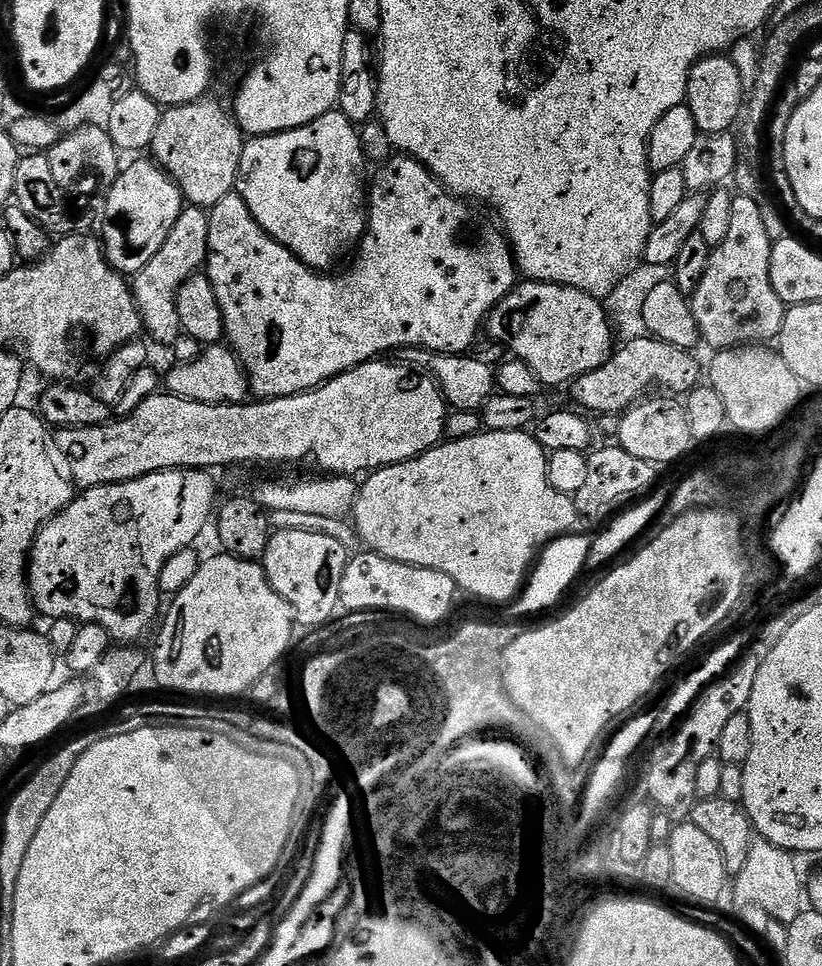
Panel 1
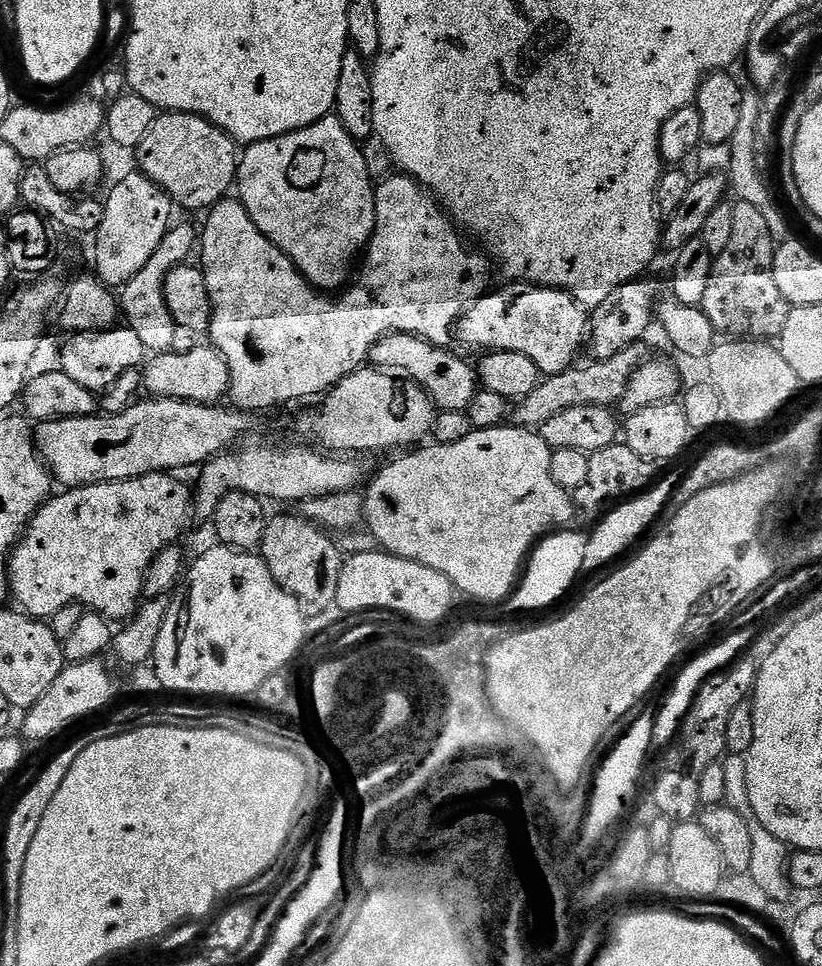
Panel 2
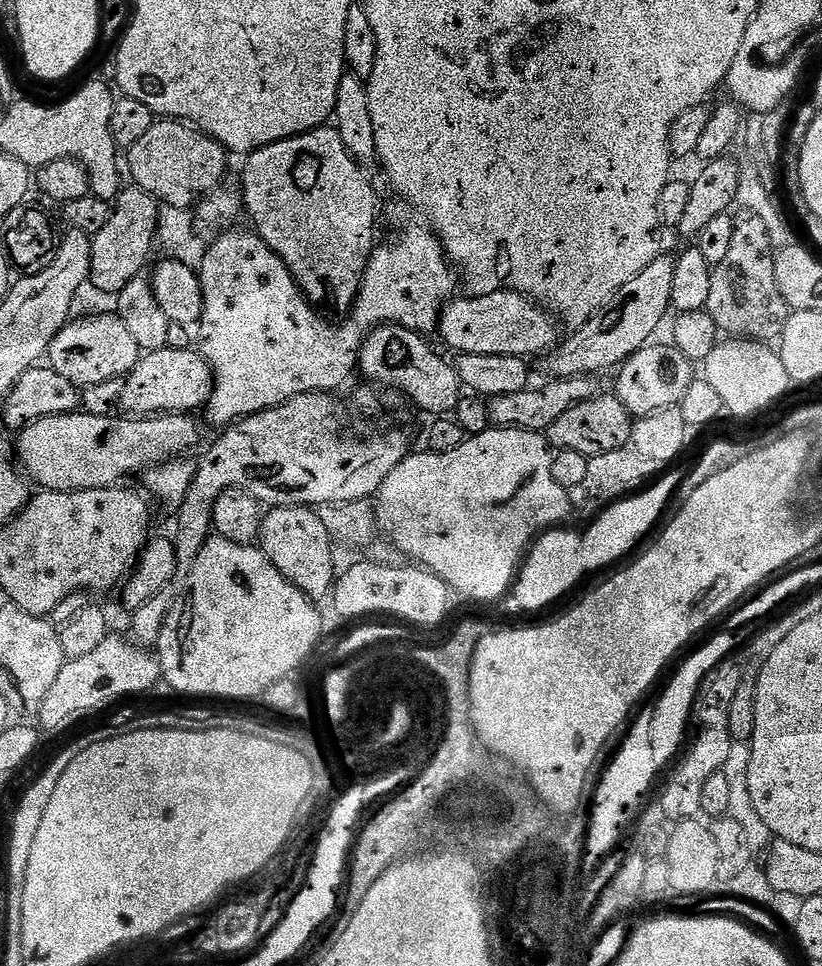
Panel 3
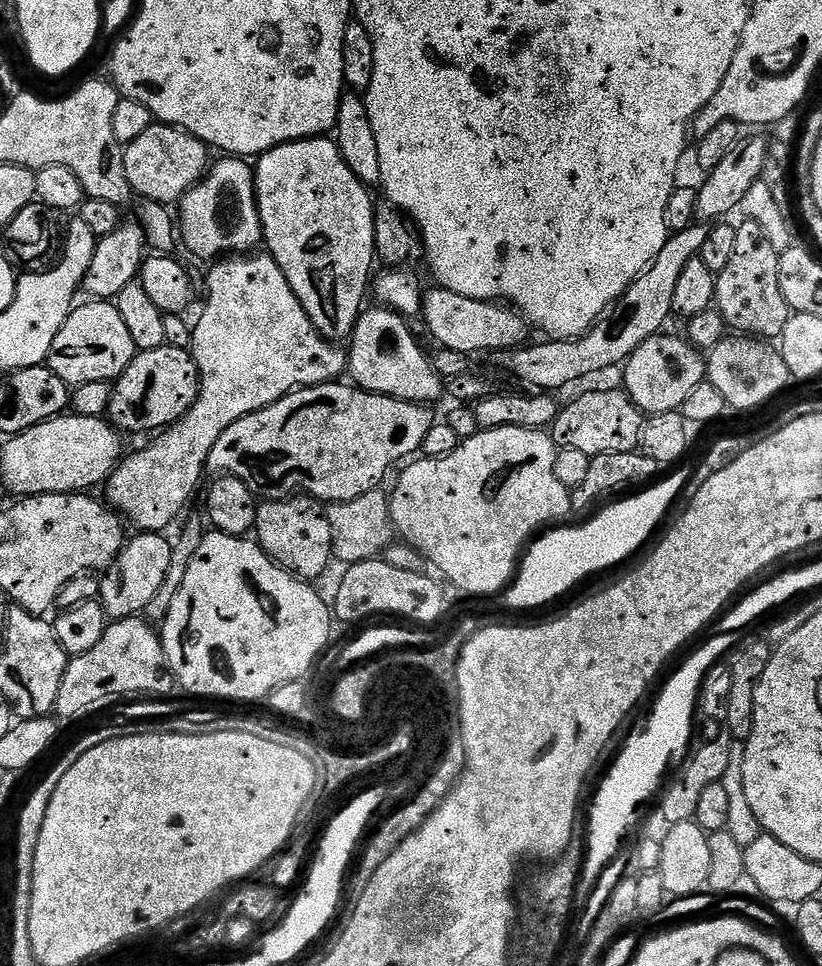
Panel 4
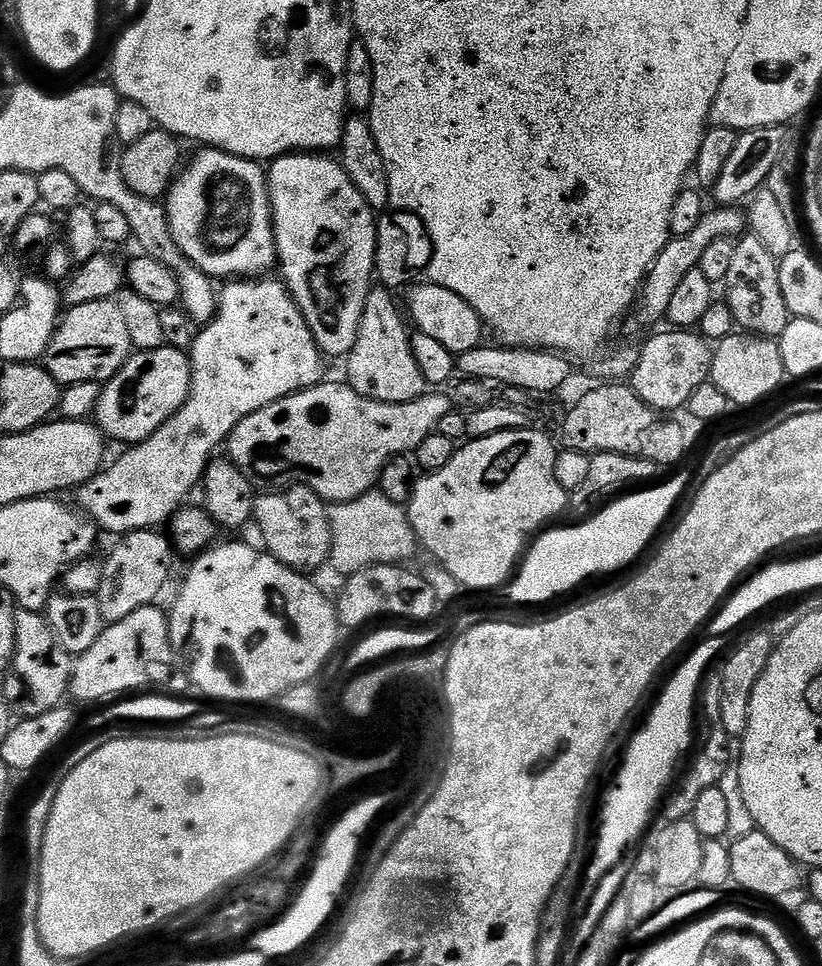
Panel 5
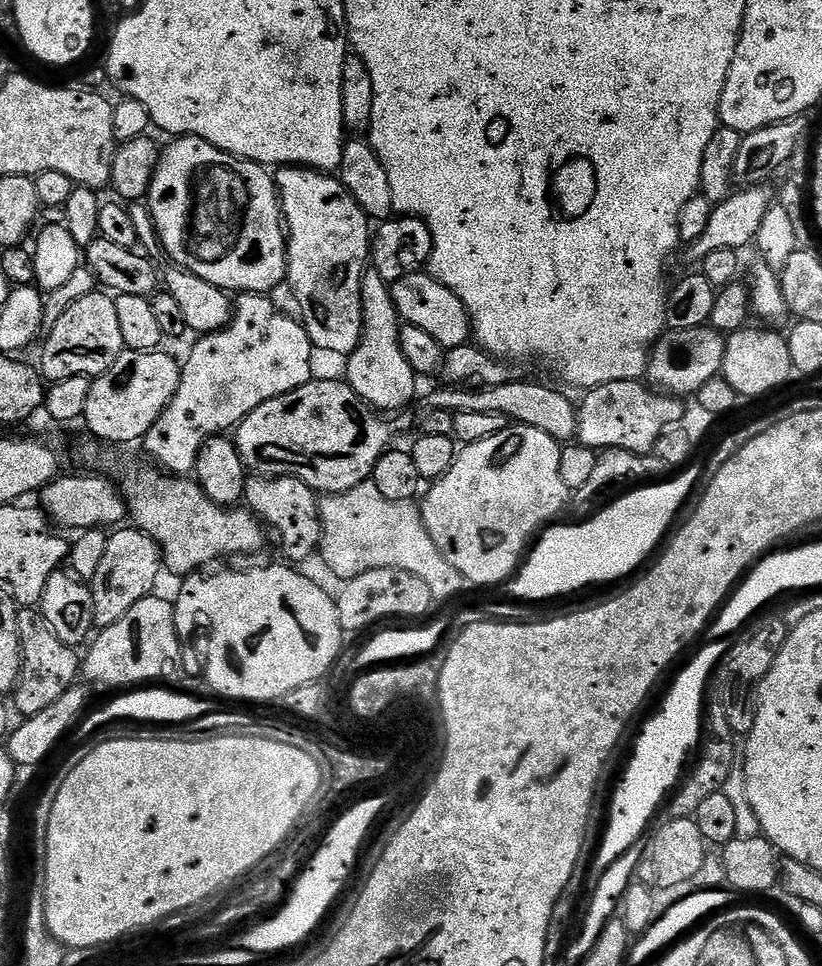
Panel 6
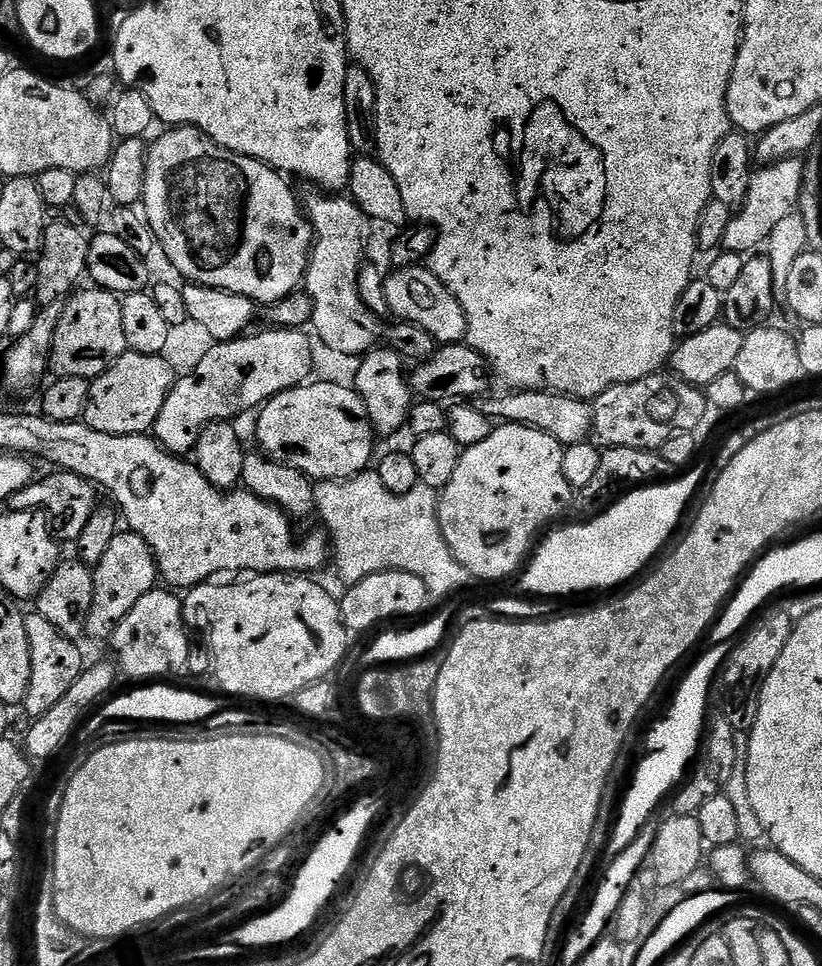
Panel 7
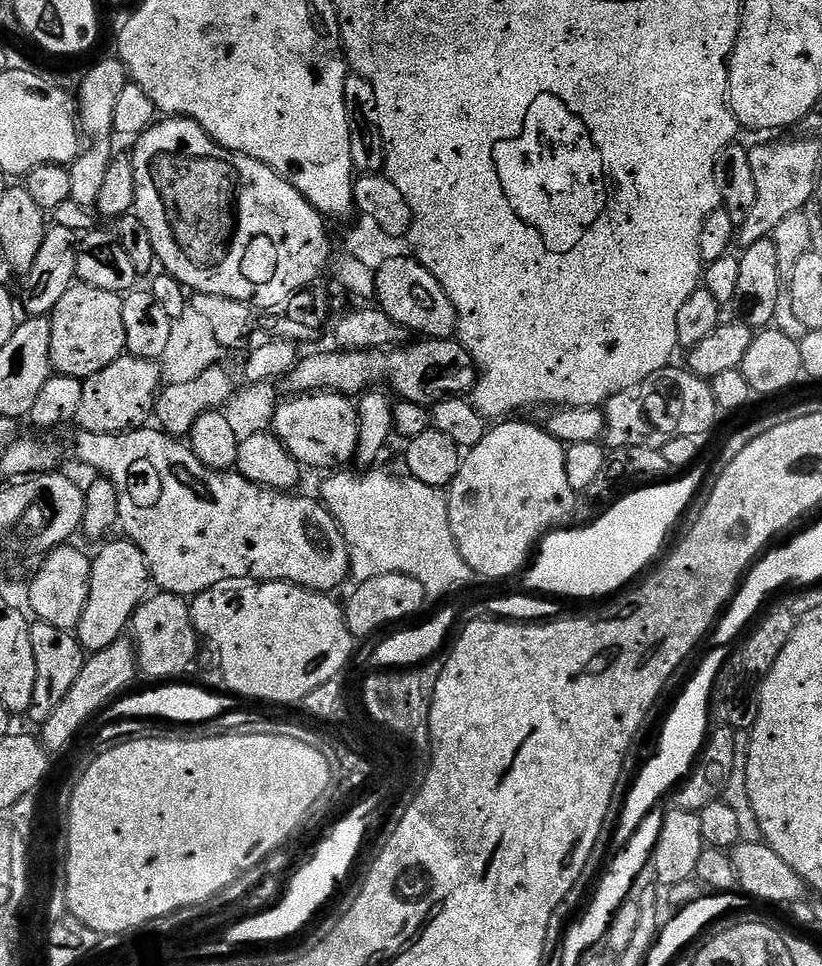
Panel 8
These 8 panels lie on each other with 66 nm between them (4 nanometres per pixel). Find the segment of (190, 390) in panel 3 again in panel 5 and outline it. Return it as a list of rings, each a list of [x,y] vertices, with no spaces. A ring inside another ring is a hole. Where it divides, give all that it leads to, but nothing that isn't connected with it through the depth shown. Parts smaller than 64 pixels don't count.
[[[167,346],[149,352],[133,351],[101,387],[94,423],[109,441],[121,440],[124,446],[141,444],[186,402],[191,381],[192,362],[187,351]]]

